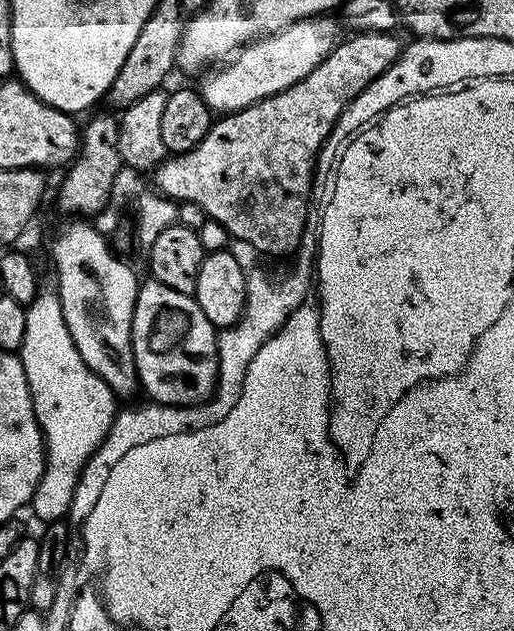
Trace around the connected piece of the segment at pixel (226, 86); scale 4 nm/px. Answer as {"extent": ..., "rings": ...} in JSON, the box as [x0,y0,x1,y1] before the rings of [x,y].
{"extent":[200,16,339,116],"rings":[[[315,16],[294,22],[278,34],[243,46],[225,65],[218,68],[223,70],[215,69],[210,72],[215,74],[207,73],[207,78],[203,80],[202,86],[200,85],[200,93],[210,105],[211,111],[222,116],[233,114],[235,110],[253,106],[255,102],[271,98],[273,94],[284,92],[292,84],[304,80],[304,76],[308,76],[312,68],[319,66],[339,41],[338,26],[330,18],[333,17]]]}

